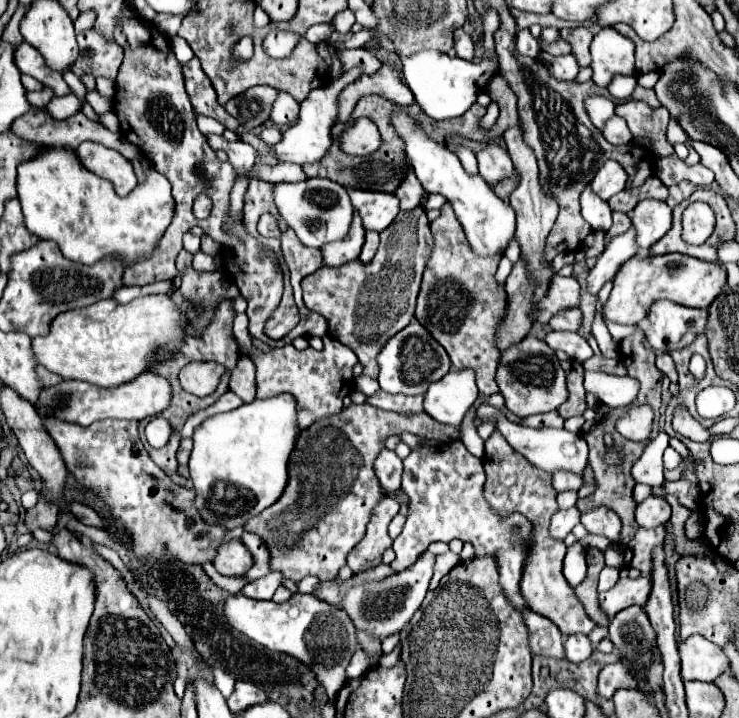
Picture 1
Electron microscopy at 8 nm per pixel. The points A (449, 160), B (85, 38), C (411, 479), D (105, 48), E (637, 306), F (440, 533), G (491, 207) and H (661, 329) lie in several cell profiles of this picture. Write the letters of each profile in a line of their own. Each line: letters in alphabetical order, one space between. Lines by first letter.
A G
B D
C F
E
H

